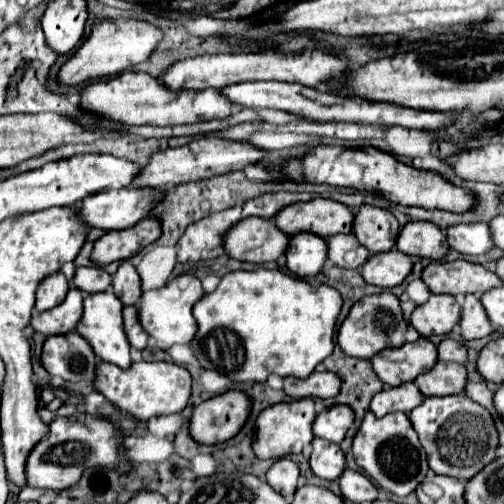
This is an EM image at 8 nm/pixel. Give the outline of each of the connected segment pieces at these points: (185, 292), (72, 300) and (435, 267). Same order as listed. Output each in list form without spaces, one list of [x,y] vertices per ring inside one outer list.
[[[190,273],[178,275],[168,285],[142,293],[142,299],[138,303],[140,323],[148,331],[148,335],[156,339],[156,345],[164,351],[176,343],[190,343],[198,331],[198,323],[192,315],[192,307],[202,297],[204,297],[204,289],[196,275]]]
[[[70,289],[66,299],[56,305],[50,311],[44,313],[34,313],[30,325],[34,327],[34,331],[44,333],[44,335],[62,335],[62,333],[70,333],[74,331],[76,323],[80,321],[82,315],[82,305],[84,297],[80,289]]]
[[[452,261],[452,263],[430,263],[422,281],[430,287],[432,293],[486,293],[502,285],[502,279],[484,269],[482,265],[470,261]]]

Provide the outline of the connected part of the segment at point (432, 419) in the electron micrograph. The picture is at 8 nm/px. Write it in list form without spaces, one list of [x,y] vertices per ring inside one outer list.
[[[466,395],[426,397],[422,405],[410,413],[410,421],[426,451],[428,465],[436,475],[468,481],[480,473],[484,465],[496,459],[494,453],[498,449],[498,429],[494,417]]]

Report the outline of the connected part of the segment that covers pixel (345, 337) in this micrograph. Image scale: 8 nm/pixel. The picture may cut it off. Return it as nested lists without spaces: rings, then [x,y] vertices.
[[[390,291],[362,297],[352,307],[352,311],[344,319],[344,323],[340,325],[336,339],[338,339],[338,345],[344,349],[344,353],[348,353],[350,357],[356,357],[356,359],[364,359],[364,361],[370,361],[382,349],[402,347],[406,343],[406,337],[404,337],[404,325],[402,325],[400,299]]]

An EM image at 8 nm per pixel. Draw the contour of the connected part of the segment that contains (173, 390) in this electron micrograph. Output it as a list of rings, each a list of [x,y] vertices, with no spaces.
[[[172,361],[156,363],[134,363],[130,369],[120,369],[112,363],[98,363],[98,373],[94,381],[96,389],[122,411],[130,411],[136,419],[146,421],[156,415],[170,415],[182,411],[192,395],[192,375],[186,367]]]

